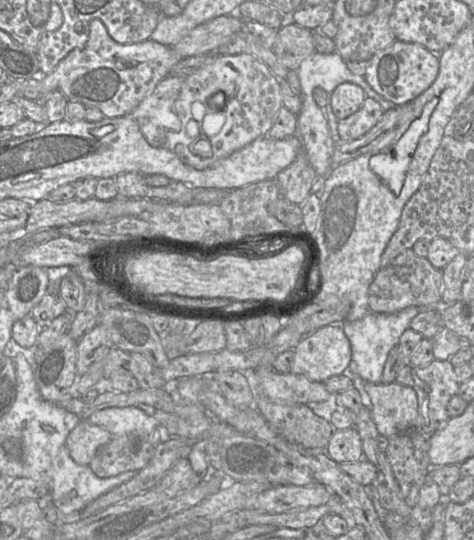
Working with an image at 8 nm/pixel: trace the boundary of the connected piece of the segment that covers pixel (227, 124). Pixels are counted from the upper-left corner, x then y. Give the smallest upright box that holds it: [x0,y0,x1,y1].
[165,53,282,169]

